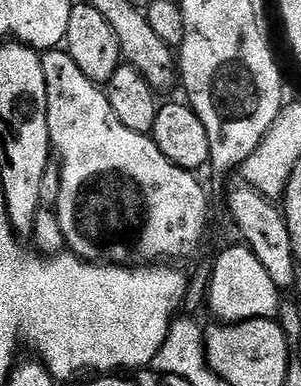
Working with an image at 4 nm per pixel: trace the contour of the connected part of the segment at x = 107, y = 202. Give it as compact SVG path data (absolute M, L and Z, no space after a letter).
M50 49L41 55L41 64L47 80L49 142L61 167L62 189L55 210L59 225L63 225L66 248L86 263L118 267L181 261L177 259L195 254L209 227L209 195L197 180L198 176L167 161L152 135L127 129L127 125L115 117L108 94L71 61L68 51Z

